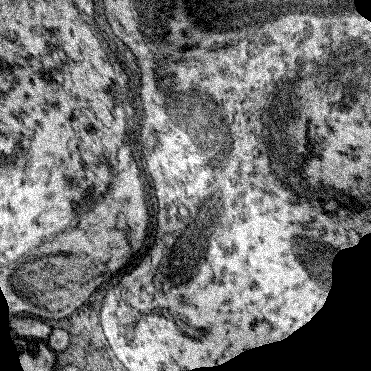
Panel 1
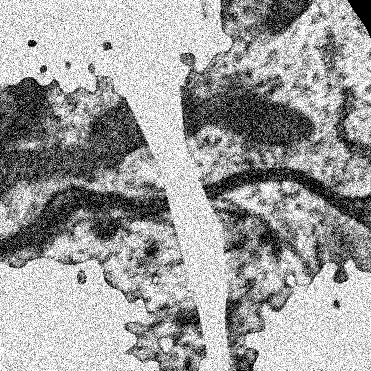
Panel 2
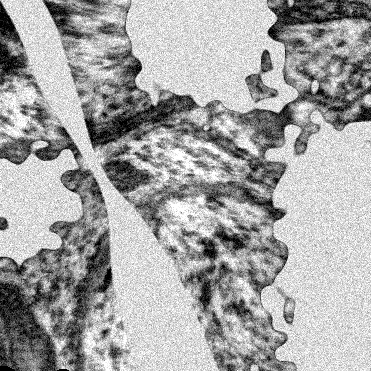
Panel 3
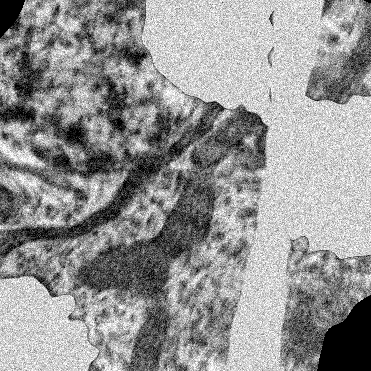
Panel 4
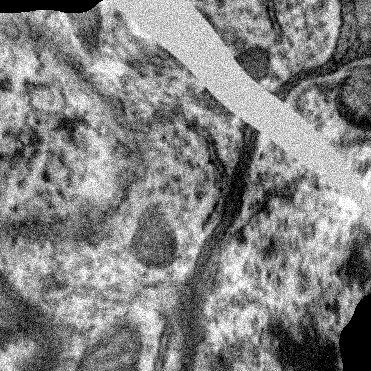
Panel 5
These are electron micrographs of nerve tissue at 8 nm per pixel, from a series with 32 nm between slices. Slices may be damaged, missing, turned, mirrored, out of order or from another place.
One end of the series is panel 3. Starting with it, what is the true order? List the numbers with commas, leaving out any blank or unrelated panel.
3, 5, 1, 2, 4

